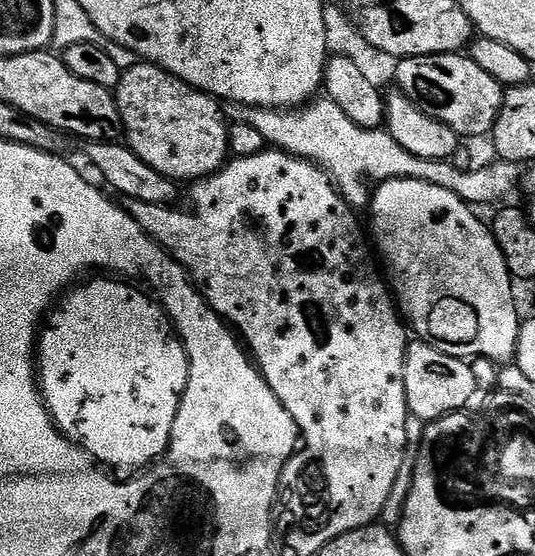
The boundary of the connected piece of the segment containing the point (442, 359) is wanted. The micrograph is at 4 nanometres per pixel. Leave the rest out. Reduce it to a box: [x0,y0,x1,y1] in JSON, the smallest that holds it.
[404,339,478,423]

